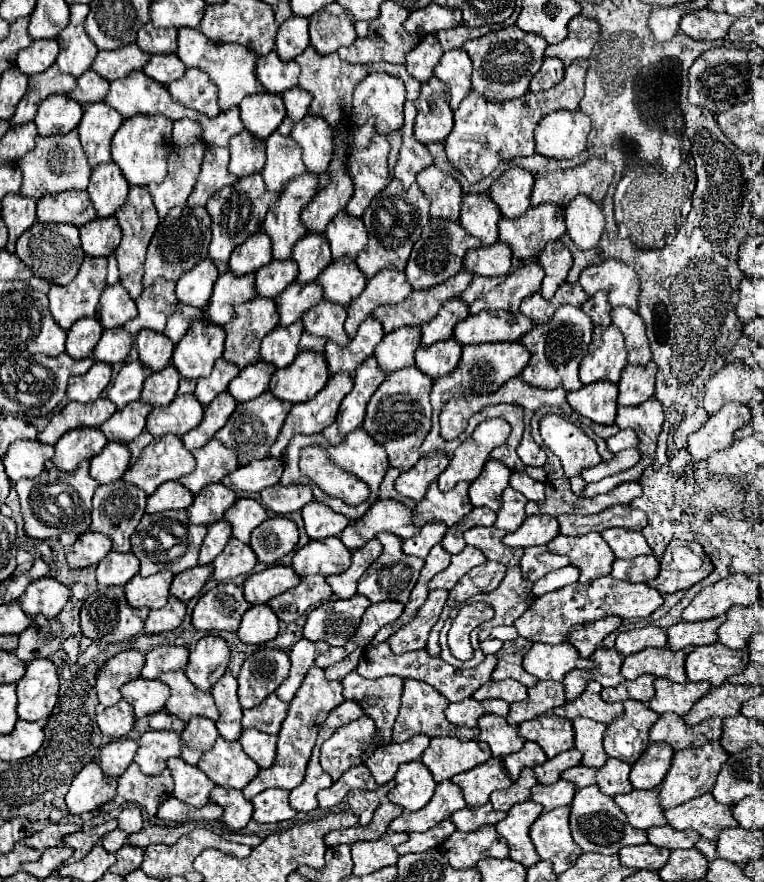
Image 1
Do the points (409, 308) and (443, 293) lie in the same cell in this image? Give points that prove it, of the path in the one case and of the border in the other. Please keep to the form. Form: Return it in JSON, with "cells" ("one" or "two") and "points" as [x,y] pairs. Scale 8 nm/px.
{"cells":"one","points":[[439,293]]}

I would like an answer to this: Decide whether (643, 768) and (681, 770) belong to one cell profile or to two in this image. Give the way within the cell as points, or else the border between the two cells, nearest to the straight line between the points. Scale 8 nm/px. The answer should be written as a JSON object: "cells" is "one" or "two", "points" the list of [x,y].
{"cells":"two","points":[[660,787],[660,785],[663,783],[663,780],[665,780],[665,776],[667,776],[667,772],[669,772],[669,770],[671,769],[675,751]]}

